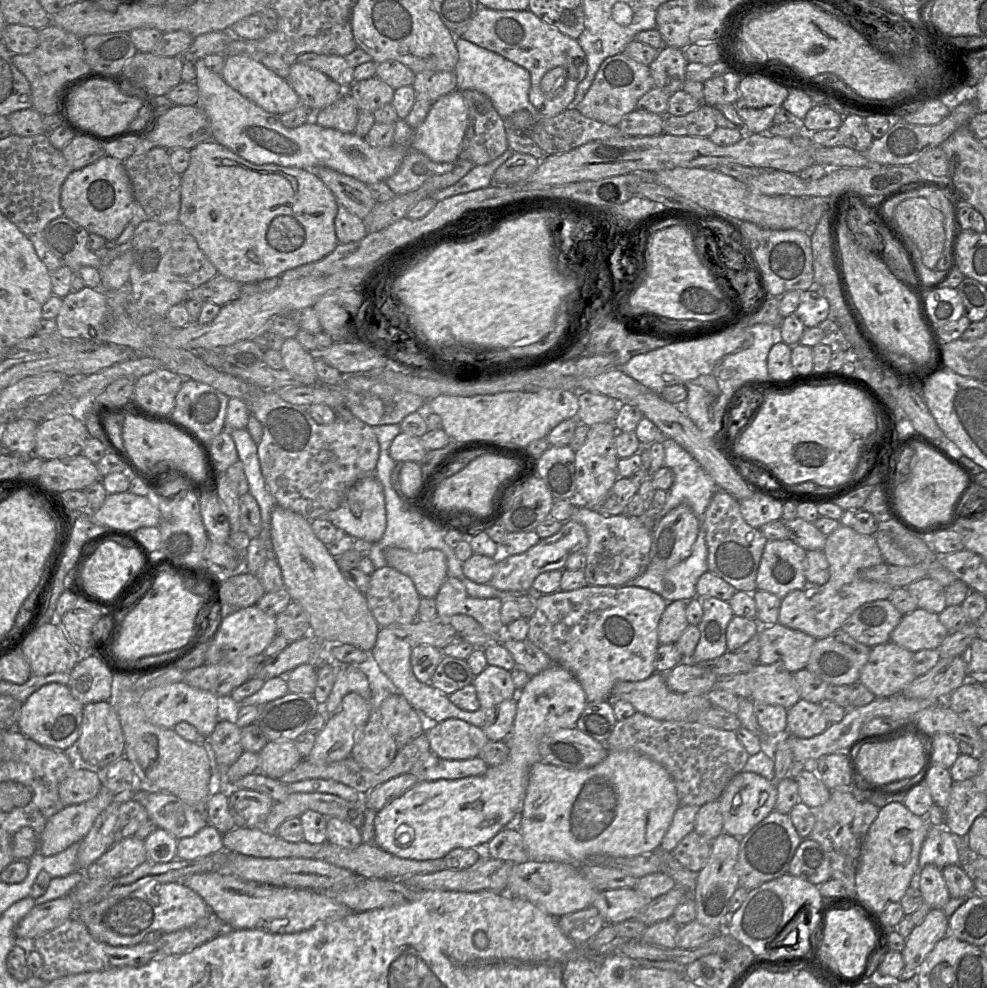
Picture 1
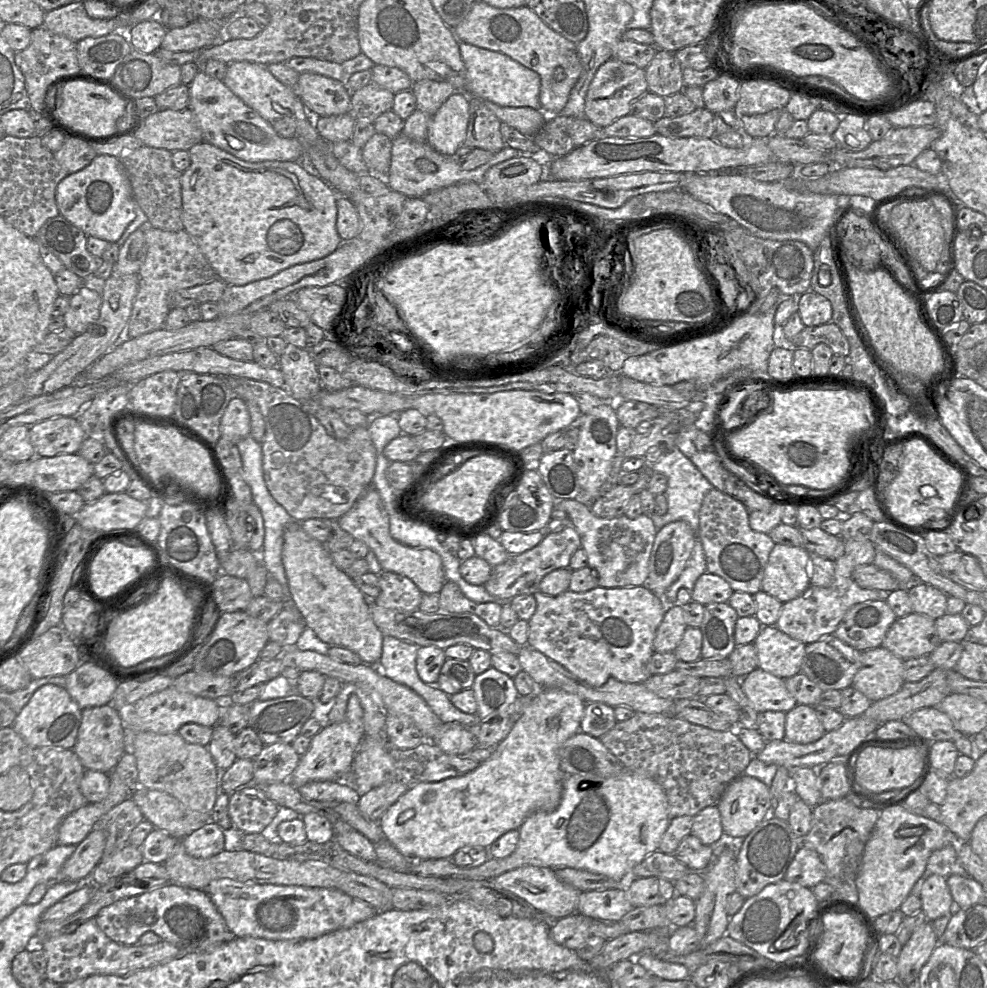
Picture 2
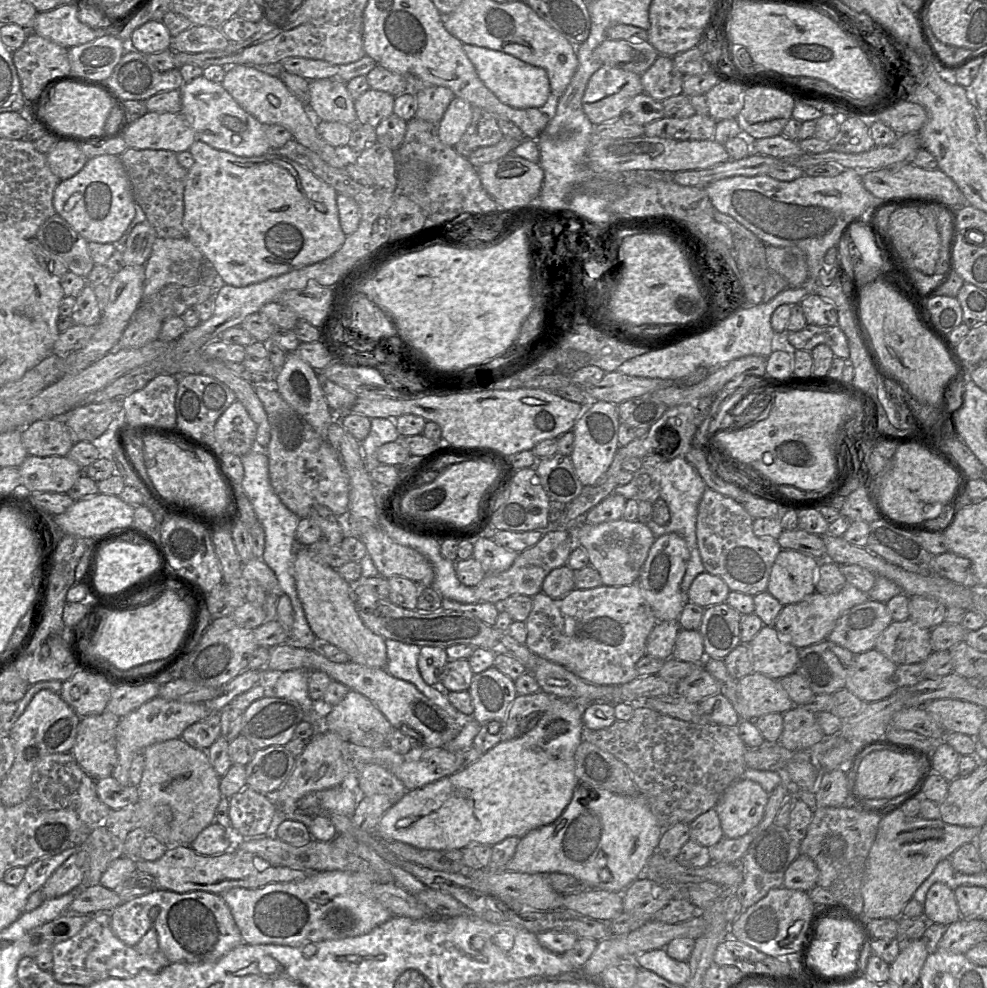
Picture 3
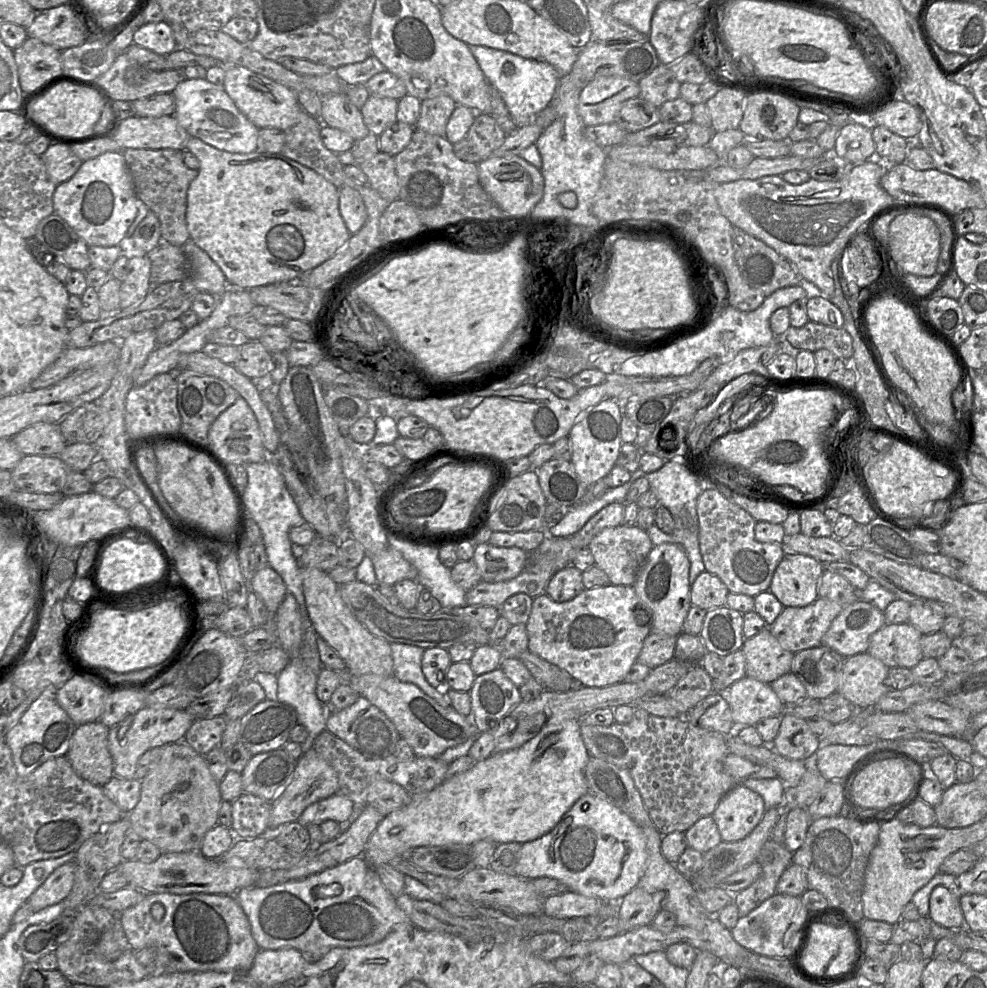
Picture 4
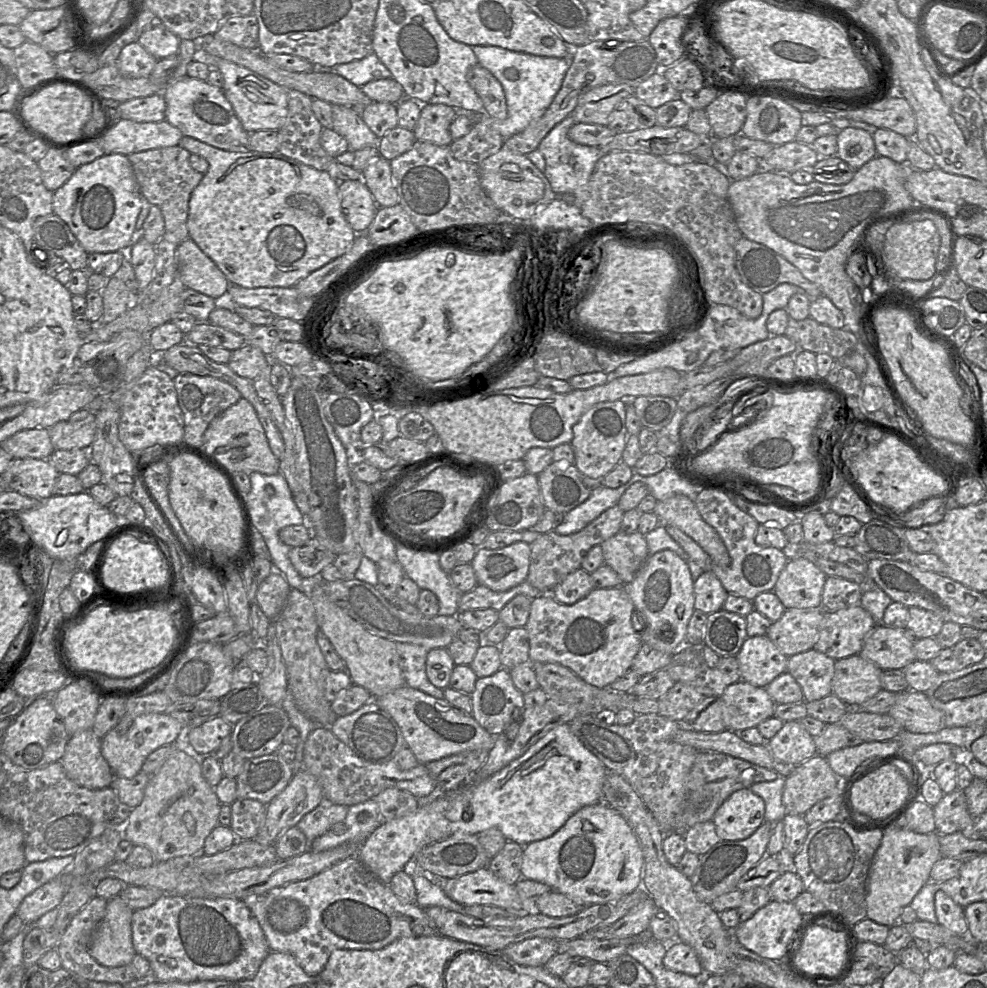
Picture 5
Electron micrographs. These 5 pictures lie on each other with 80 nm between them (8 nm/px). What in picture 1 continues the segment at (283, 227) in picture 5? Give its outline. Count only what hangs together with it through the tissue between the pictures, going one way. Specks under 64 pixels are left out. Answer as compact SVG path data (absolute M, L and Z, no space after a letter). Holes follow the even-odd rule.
M214 140L202 142L189 151L189 166L181 174L178 221L195 238L218 274L240 284L258 282L319 261L338 245L334 220L339 205L334 194L314 169L277 164L256 165Z

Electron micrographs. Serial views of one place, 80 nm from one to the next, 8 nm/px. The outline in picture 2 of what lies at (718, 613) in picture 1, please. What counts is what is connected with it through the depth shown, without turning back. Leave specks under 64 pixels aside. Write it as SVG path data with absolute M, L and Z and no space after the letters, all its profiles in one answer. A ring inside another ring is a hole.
M709 603L699 626L702 633L701 658L727 658L736 646L734 628L738 618L728 603Z

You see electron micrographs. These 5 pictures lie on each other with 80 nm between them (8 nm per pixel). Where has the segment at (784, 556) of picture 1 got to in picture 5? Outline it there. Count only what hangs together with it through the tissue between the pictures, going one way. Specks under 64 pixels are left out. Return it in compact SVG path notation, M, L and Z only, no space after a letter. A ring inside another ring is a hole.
M792 556L781 571L773 592L785 609L821 607L821 595L828 576L814 563L803 556Z

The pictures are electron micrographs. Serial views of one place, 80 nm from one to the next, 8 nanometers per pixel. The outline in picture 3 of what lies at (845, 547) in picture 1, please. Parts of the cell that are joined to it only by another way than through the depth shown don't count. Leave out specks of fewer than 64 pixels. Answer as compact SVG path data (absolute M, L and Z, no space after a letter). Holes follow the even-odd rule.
M848 582L842 590L834 594L825 595L815 591L799 602L783 605L774 627L793 646L804 648L827 639L838 619L847 610L868 600L869 594L867 592L859 590Z

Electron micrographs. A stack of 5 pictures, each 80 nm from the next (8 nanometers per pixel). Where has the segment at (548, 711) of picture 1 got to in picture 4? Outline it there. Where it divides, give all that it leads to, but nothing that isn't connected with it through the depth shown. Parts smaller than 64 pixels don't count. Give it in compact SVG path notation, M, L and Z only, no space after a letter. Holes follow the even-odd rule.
M576 719L547 722L535 737L521 747L494 752L488 758L475 762L466 772L444 780L433 790L411 795L407 806L383 817L368 839L362 857L374 868L381 864L393 864L395 859L402 858L406 850L414 847L472 845L479 840L523 844L547 834L574 803L589 792L584 770L590 755L581 736L580 723L581 720Z

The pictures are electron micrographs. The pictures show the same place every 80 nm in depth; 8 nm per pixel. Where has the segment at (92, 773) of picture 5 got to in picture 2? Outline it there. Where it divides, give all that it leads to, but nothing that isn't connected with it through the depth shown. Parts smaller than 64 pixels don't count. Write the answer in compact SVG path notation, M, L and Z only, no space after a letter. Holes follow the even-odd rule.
M112 703L83 709L73 751L85 770L111 772L125 753L125 724L121 711Z

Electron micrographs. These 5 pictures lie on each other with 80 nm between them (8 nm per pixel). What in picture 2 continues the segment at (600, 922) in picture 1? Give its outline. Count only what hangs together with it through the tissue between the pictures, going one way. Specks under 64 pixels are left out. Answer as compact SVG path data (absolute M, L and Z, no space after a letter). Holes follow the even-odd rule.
M578 912L558 919L550 926L550 937L557 944L576 951L591 936L593 919Z

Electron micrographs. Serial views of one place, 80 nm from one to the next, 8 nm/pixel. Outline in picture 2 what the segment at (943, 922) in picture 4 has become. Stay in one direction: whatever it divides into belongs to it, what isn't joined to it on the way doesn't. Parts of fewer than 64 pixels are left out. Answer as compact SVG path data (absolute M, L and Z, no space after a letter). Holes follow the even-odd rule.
M933 874L927 878L920 898L928 920L941 918L955 907L946 879L940 875Z

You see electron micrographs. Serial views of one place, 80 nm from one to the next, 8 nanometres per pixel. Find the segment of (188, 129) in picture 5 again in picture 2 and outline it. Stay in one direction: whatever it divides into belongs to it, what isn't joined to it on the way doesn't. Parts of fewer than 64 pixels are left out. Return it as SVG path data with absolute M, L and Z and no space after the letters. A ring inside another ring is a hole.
M200 70L188 85L189 107L202 131L203 141L213 144L248 162L266 160L300 161L303 148L295 138L279 136L269 122L236 96L223 81Z

